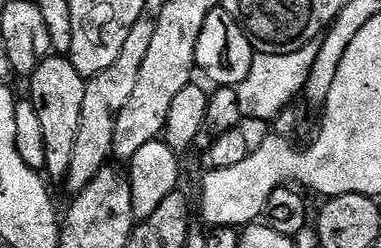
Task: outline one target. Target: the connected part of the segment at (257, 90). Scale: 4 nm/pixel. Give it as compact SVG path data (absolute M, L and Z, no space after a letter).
M321 34L311 39L310 43L304 44L298 51L283 55L271 55L267 51L256 52L247 79L235 87L242 118L259 119L268 123L276 120L289 107L288 104L304 92L324 39L324 34Z

